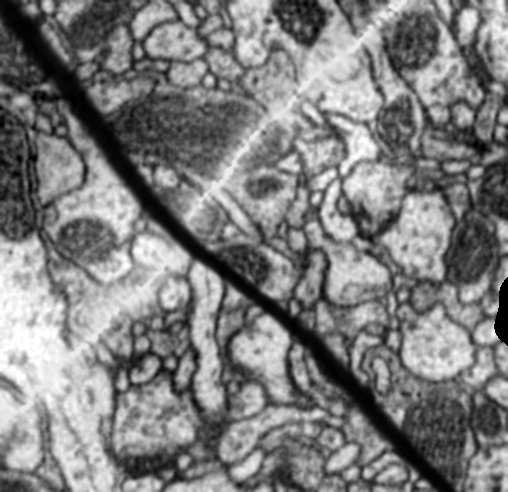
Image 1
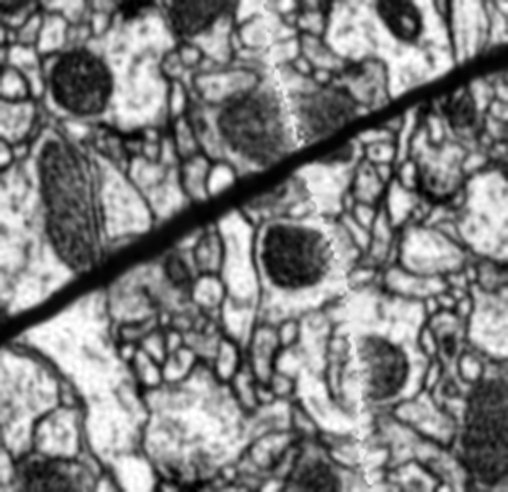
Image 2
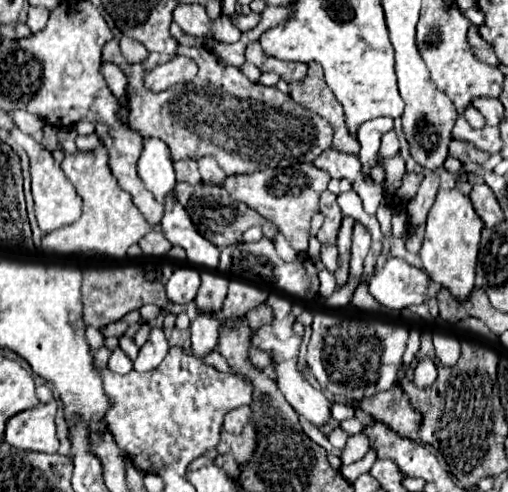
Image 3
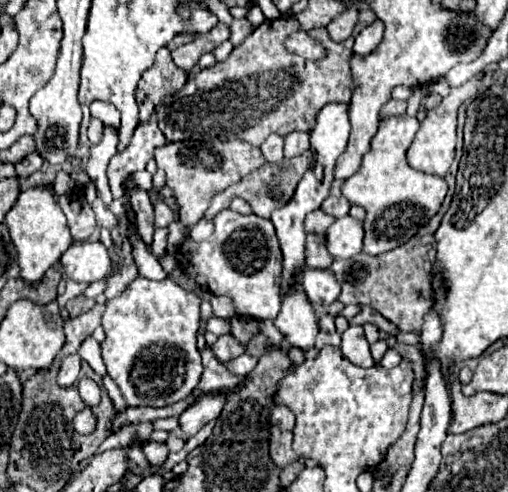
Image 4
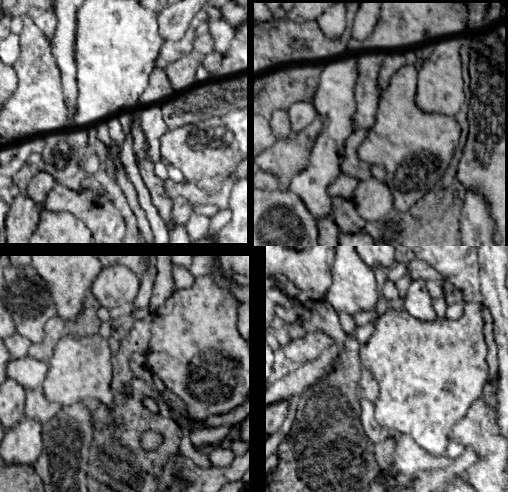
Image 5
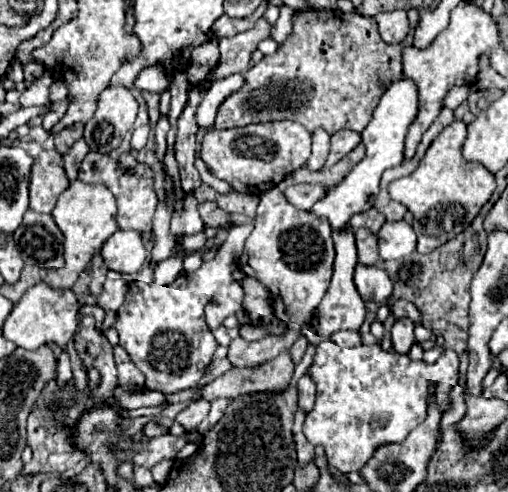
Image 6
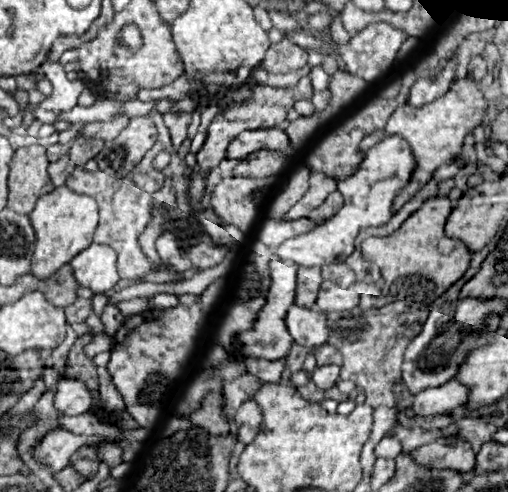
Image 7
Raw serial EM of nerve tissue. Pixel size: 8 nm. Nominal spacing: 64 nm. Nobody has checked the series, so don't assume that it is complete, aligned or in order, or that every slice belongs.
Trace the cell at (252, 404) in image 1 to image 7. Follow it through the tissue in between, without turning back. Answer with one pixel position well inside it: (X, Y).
(300, 446)

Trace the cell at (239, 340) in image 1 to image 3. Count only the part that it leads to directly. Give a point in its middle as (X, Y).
(278, 338)

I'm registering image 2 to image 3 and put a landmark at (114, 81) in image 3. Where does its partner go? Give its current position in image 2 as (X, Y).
(173, 90)

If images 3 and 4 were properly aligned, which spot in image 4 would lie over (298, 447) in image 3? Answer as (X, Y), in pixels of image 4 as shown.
(216, 451)

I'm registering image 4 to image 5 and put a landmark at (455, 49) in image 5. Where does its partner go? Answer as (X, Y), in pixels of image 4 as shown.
(457, 110)

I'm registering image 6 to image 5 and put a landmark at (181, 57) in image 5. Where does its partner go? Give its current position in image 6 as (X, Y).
(242, 34)

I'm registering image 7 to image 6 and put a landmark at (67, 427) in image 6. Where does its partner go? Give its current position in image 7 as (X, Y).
(34, 439)

